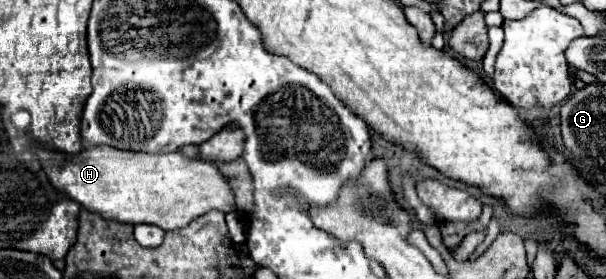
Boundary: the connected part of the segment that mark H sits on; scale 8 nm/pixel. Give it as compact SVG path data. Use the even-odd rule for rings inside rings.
M90 146L74 158L40 148L36 148L36 154L42 160L44 172L50 176L54 188L108 220L156 224L162 230L174 230L184 228L210 210L220 210L224 214L236 210L230 182L216 164L186 158L180 152L146 154L124 152L110 146Z

